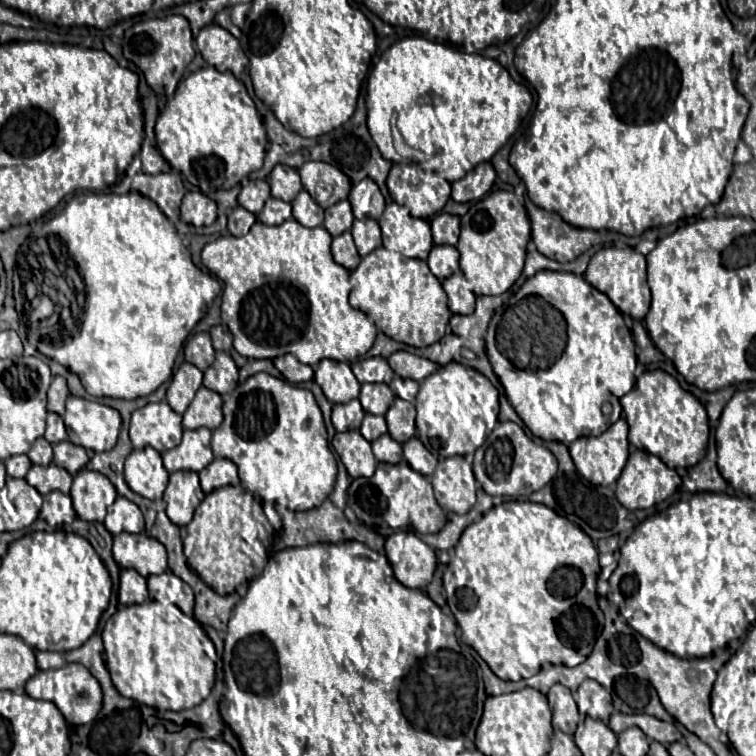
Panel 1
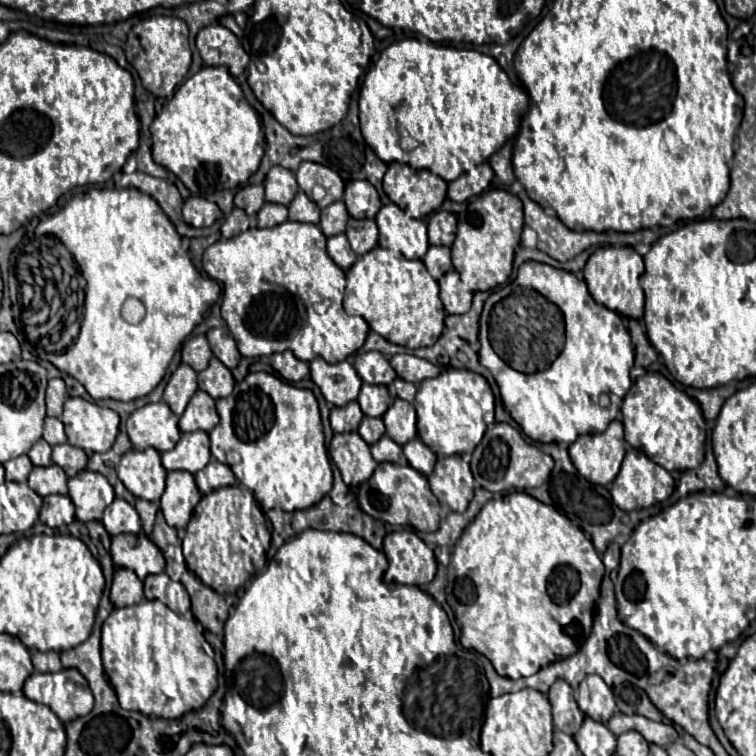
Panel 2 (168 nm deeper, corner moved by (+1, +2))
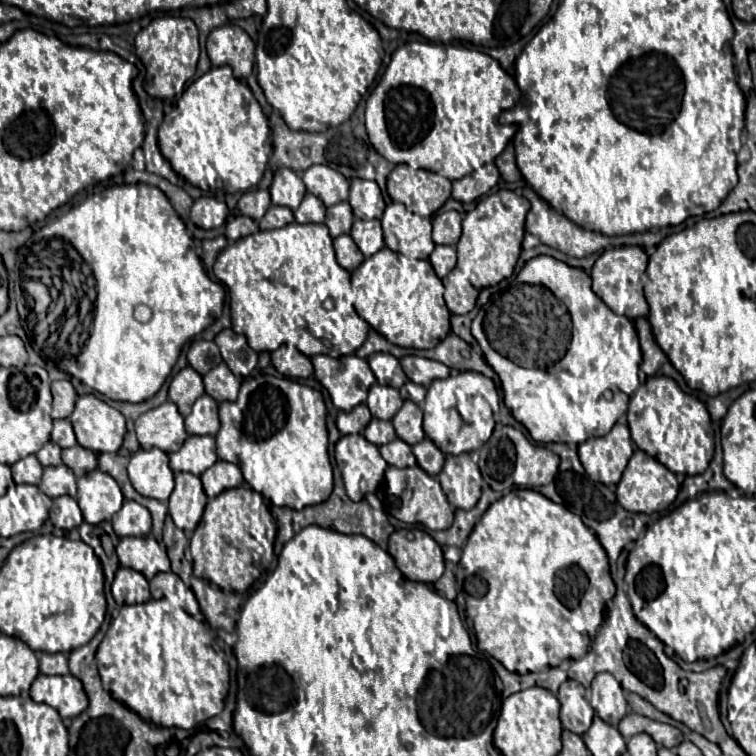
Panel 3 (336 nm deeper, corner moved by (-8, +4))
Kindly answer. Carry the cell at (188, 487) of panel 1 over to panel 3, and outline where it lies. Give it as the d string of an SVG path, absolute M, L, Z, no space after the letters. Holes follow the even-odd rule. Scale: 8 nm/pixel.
M189 472L175 474L175 490L169 498L169 514L177 528L191 534L203 516L207 494L199 476Z

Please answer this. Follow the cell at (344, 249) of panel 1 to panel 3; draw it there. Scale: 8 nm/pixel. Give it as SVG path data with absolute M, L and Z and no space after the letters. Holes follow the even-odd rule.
M343 234L339 238L333 240L333 246L335 246L335 256L337 256L337 262L347 270L347 272L353 272L361 262L363 262L363 254L359 252L357 244L353 242L353 238L349 234Z

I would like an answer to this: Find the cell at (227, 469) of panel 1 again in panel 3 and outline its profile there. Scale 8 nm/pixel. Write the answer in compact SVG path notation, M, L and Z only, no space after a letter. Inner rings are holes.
M215 462L209 470L205 470L201 474L201 482L203 482L203 490L209 498L221 494L223 490L229 490L229 488L235 488L235 486L241 486L243 484L243 476L241 476L241 470L237 464L231 464L231 462Z

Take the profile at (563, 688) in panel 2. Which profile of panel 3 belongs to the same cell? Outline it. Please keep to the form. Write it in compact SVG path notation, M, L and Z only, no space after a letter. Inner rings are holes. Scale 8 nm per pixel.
M567 680L561 684L557 698L561 704L563 728L579 736L585 734L593 722L593 710L585 700L585 688L575 680Z

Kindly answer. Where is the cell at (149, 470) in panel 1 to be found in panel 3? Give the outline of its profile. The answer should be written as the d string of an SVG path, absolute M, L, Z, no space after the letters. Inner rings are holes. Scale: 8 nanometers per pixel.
M159 448L137 450L129 462L129 480L141 496L167 502L173 492L173 472L167 454Z

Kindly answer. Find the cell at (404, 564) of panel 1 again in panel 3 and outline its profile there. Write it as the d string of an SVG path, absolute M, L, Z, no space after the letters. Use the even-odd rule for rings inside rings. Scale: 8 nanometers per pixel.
M421 528L395 530L389 538L389 554L409 580L433 584L443 574L441 546Z

